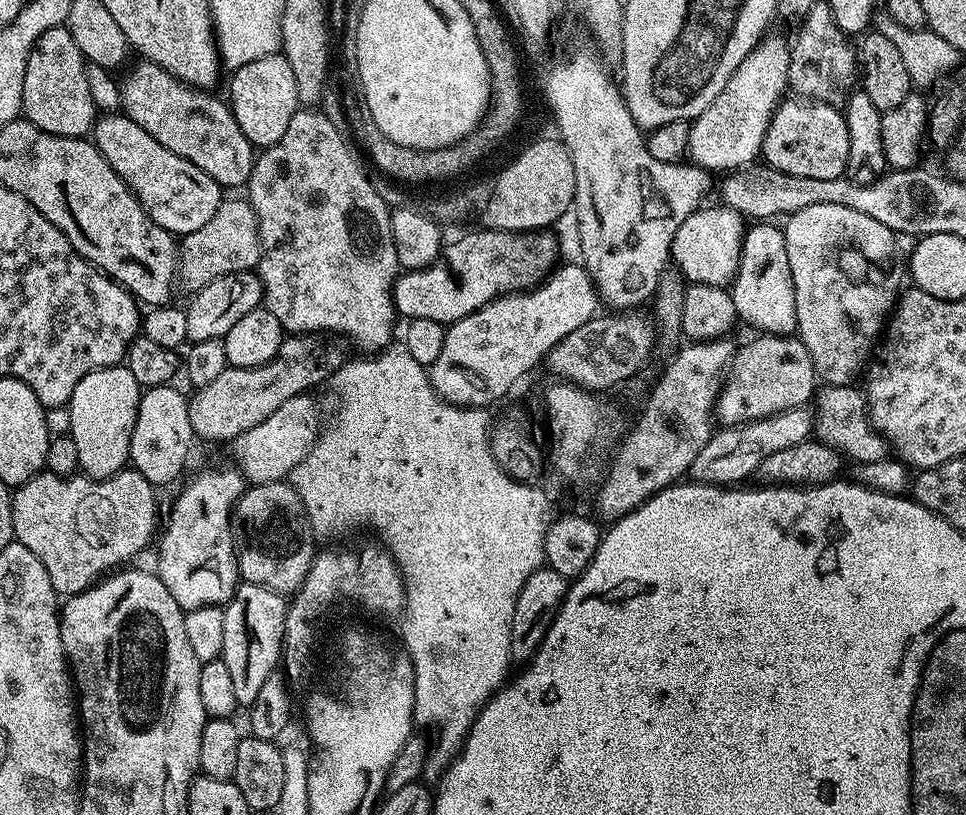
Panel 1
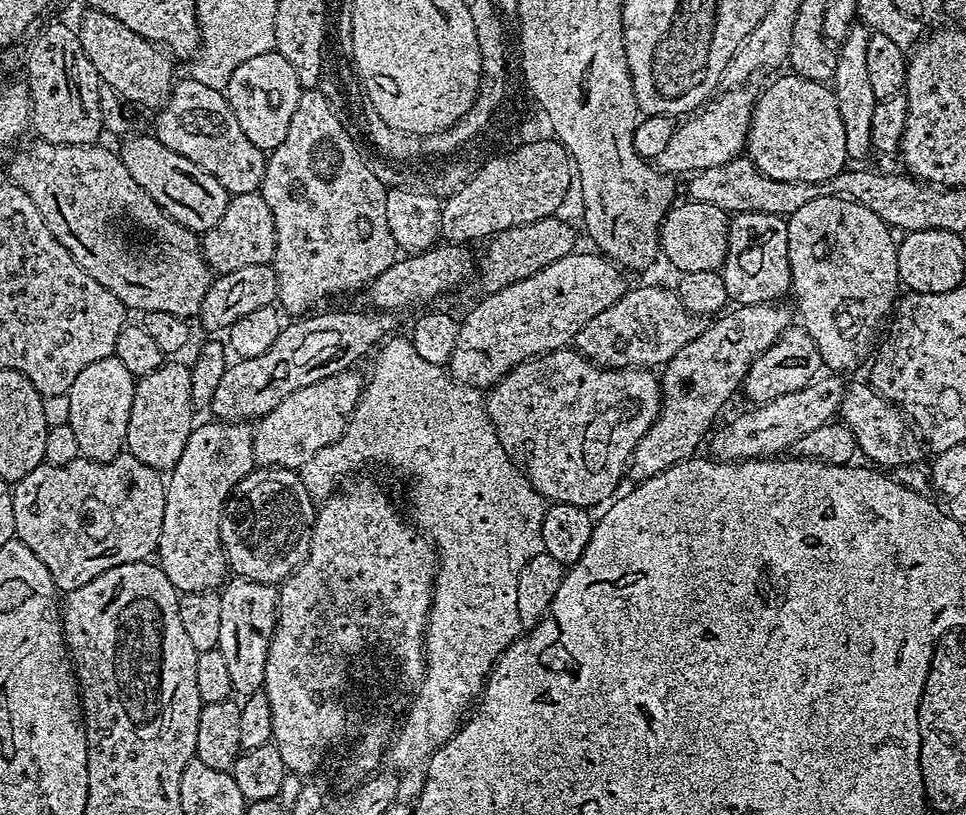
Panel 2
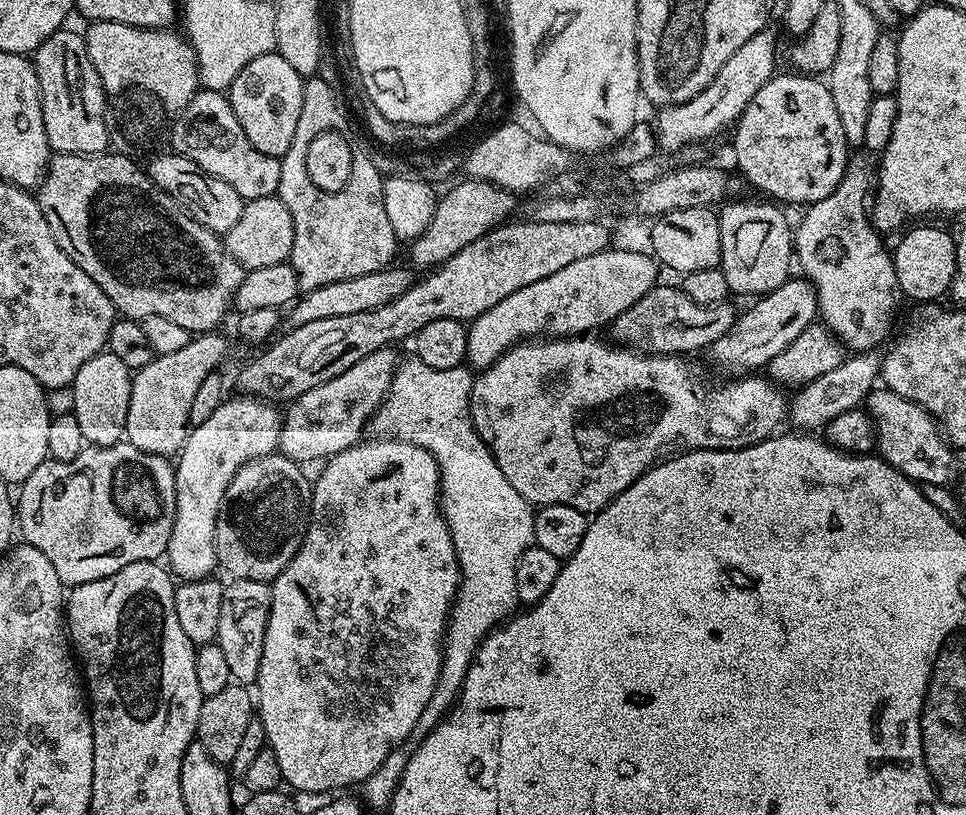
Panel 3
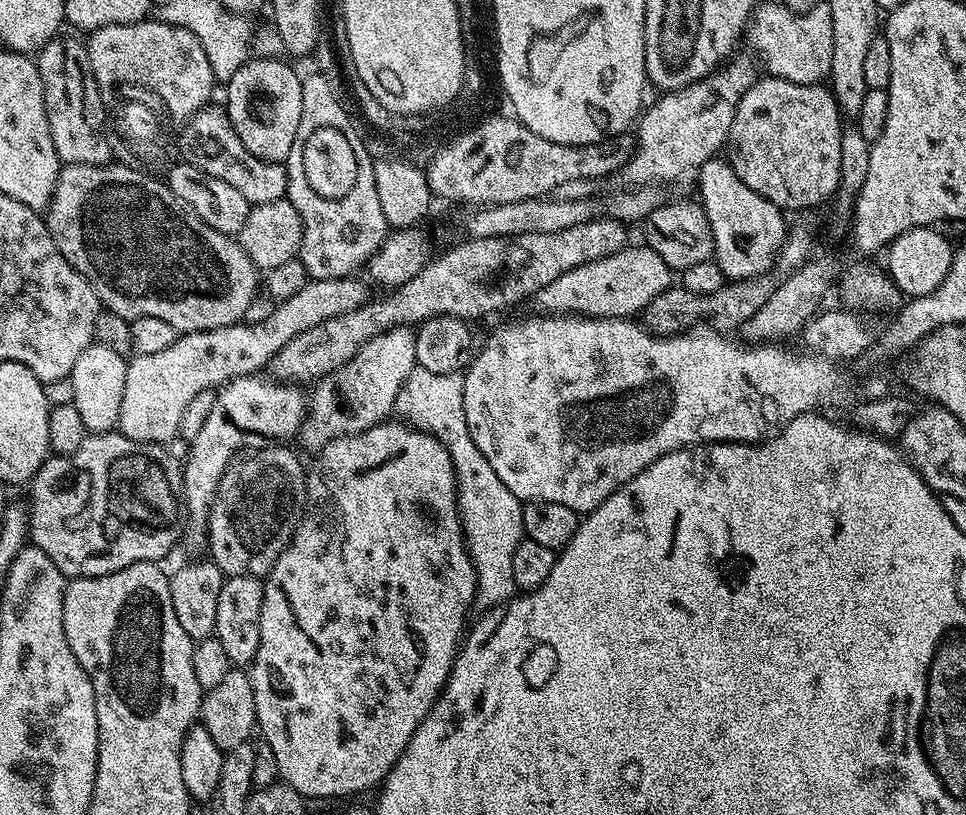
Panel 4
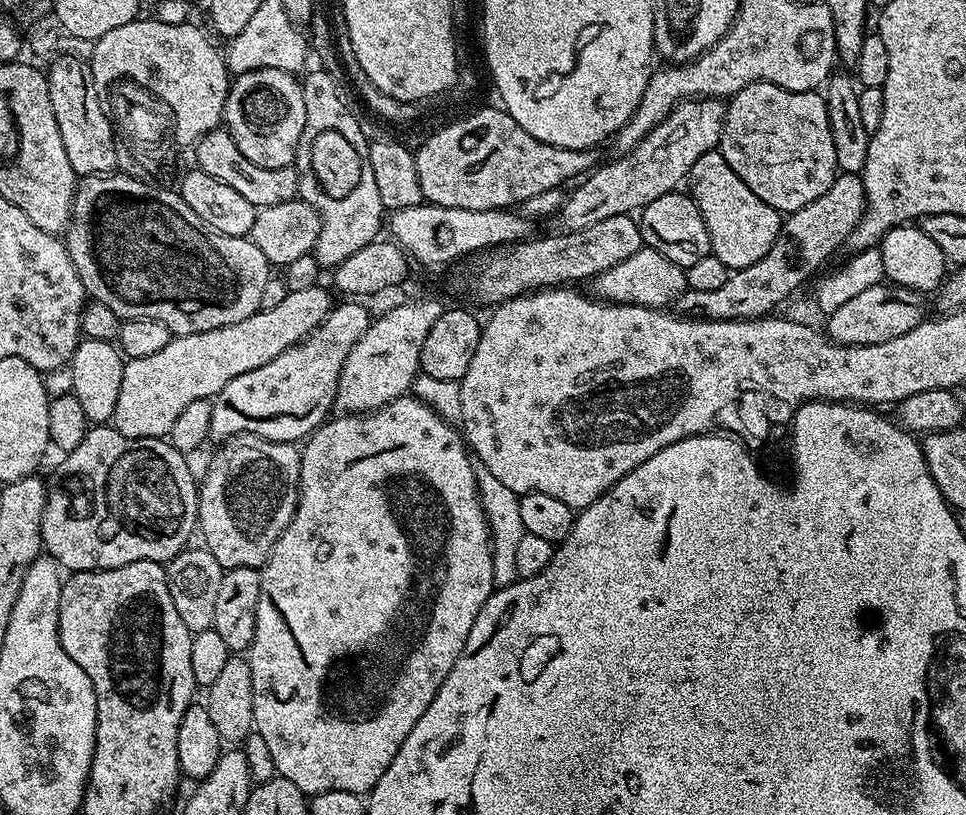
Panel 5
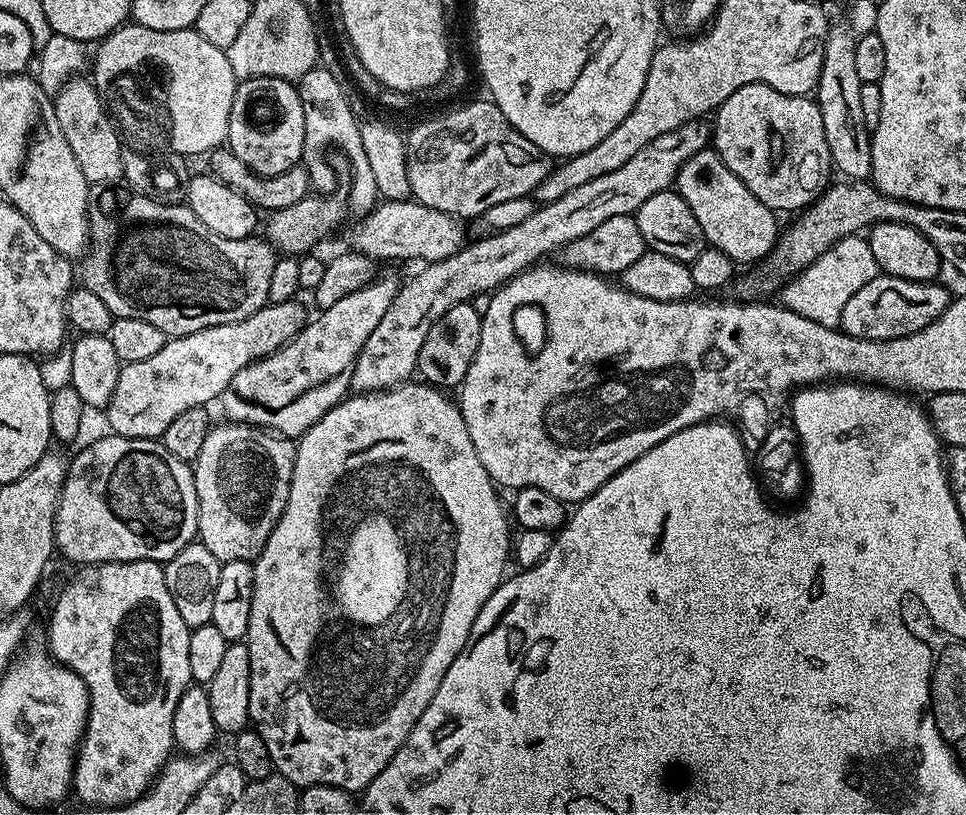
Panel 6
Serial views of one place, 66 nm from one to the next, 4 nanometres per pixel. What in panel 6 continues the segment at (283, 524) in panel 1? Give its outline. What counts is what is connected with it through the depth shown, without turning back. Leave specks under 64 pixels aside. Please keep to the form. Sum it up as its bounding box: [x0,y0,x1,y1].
[192,423,296,562]

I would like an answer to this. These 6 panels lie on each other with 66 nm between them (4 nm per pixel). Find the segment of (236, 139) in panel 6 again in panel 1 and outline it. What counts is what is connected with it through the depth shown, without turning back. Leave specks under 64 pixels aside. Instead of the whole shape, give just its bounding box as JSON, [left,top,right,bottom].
[227,54,298,150]

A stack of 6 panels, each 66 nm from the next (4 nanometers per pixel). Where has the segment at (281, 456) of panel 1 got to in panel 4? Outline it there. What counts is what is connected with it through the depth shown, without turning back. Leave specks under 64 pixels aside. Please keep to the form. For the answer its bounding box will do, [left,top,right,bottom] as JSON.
[298,328,417,454]

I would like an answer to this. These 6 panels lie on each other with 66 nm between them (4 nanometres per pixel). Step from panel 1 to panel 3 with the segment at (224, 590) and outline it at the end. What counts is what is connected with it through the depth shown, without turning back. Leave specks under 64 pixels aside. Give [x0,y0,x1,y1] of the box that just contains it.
[166,394,282,580]

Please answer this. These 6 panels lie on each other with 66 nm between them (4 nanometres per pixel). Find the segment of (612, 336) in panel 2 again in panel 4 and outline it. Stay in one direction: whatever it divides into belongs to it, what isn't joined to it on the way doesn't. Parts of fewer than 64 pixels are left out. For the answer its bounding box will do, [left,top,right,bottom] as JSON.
[642,274,778,336]

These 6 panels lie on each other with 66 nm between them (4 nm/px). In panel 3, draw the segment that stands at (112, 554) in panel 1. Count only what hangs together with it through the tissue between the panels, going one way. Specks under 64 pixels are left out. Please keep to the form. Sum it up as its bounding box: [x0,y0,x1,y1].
[14,442,176,586]

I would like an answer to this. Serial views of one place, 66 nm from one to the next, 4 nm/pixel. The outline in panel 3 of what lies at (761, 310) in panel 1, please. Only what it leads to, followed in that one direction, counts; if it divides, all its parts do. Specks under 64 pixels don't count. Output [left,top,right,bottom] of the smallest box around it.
[719,198,794,298]

